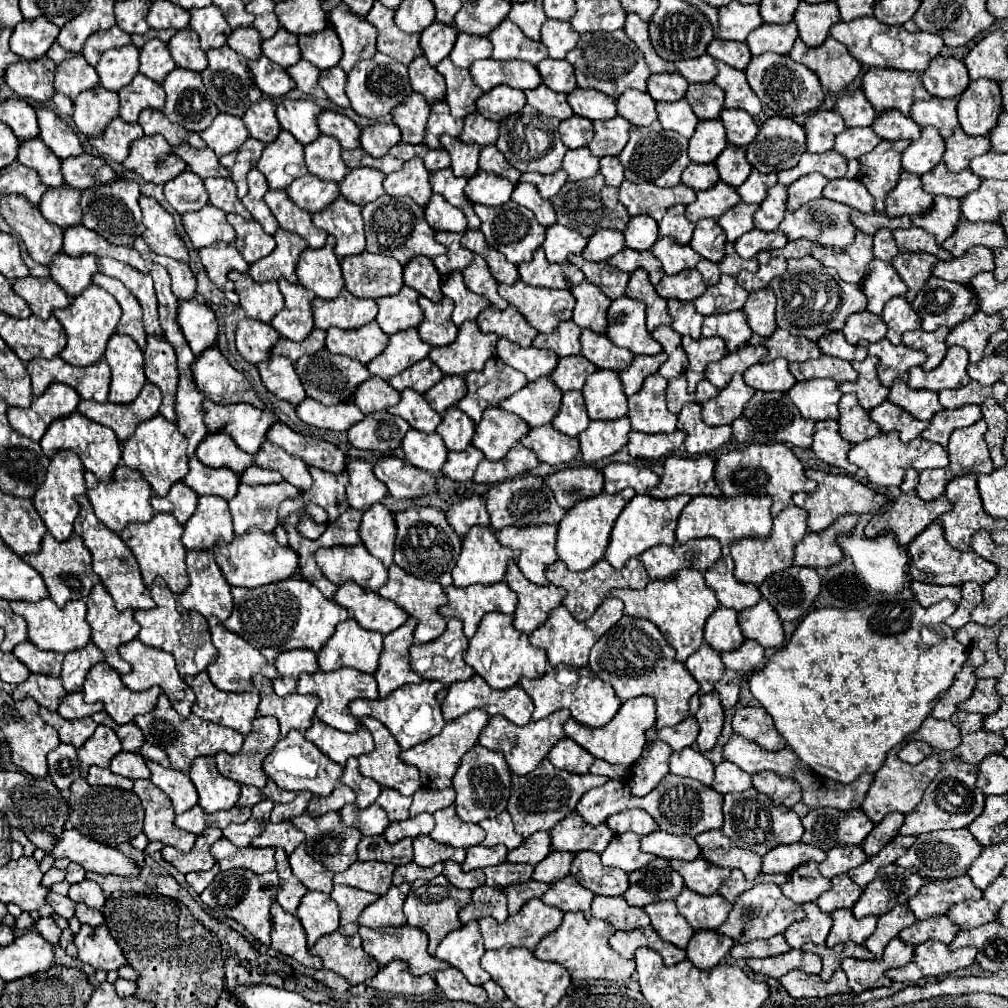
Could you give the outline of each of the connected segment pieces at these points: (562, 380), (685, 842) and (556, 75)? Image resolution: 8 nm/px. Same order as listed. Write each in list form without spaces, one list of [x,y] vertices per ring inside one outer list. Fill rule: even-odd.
[[[578,354],[568,358],[558,358],[558,366],[552,370],[550,376],[562,392],[568,392],[568,390],[582,390],[586,376],[592,372],[596,372],[596,366],[590,360],[586,360],[582,354]]]
[[[662,830],[642,836],[642,848],[648,854],[662,856],[662,858],[682,858],[682,860],[696,860],[700,856],[700,848],[696,840],[688,834],[674,836]]]
[[[546,58],[538,64],[542,82],[552,88],[554,92],[564,92],[570,94],[576,88],[576,78],[574,78],[574,68],[566,60],[552,60]]]

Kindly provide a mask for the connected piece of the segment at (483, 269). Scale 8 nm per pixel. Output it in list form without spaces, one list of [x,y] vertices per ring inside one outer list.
[[[474,254],[474,260],[462,270],[462,276],[464,276],[464,282],[466,286],[476,292],[476,294],[482,294],[490,300],[492,306],[504,310],[508,306],[508,302],[504,298],[498,296],[498,282],[492,280],[492,274],[488,272],[488,266],[486,266],[486,260],[480,256],[480,254]]]

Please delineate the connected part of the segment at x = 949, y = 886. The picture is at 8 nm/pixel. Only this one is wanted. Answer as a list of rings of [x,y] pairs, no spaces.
[[[968,876],[950,878],[950,880],[934,880],[928,882],[920,892],[908,902],[912,912],[918,920],[926,920],[936,914],[946,914],[952,904],[964,902],[964,900],[976,900],[982,896],[982,890],[978,890]]]

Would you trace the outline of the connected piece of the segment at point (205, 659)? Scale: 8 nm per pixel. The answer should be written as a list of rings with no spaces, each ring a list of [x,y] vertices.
[[[156,578],[154,584],[150,586],[150,596],[156,602],[156,606],[152,610],[136,610],[134,612],[134,618],[140,624],[138,638],[148,646],[170,652],[176,660],[176,670],[180,676],[194,676],[194,674],[202,672],[216,658],[216,648],[210,640],[206,620],[196,612],[180,614],[176,610],[174,594],[170,592],[170,588],[160,578]]]

